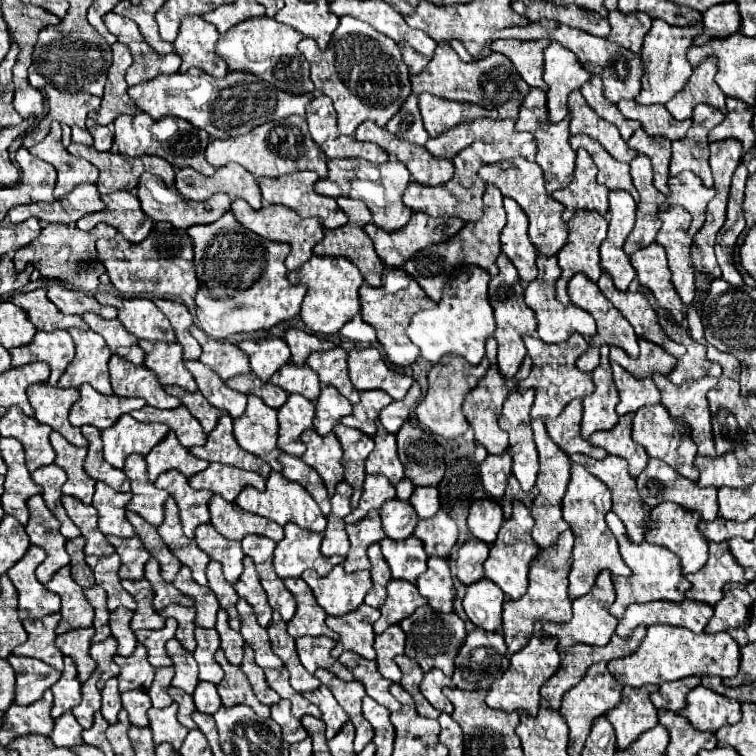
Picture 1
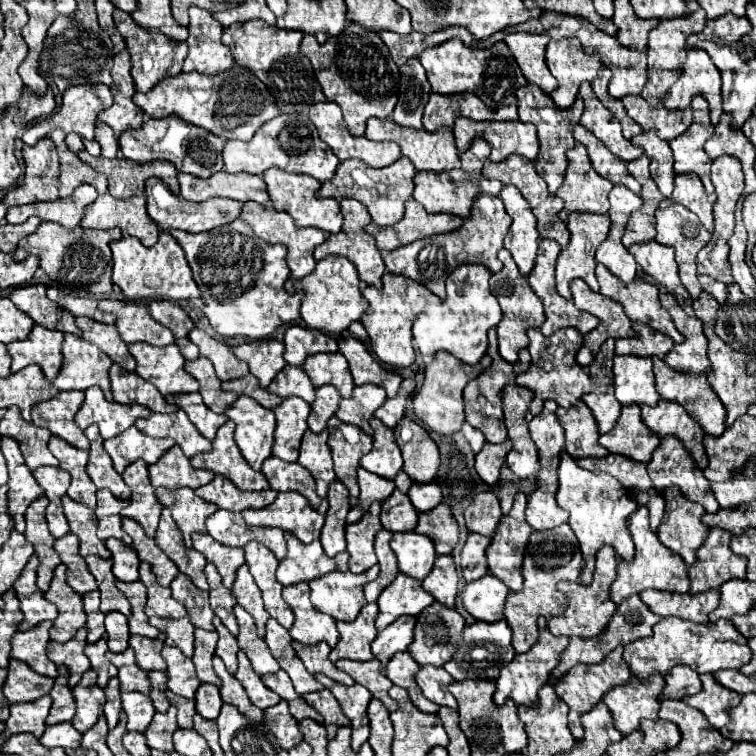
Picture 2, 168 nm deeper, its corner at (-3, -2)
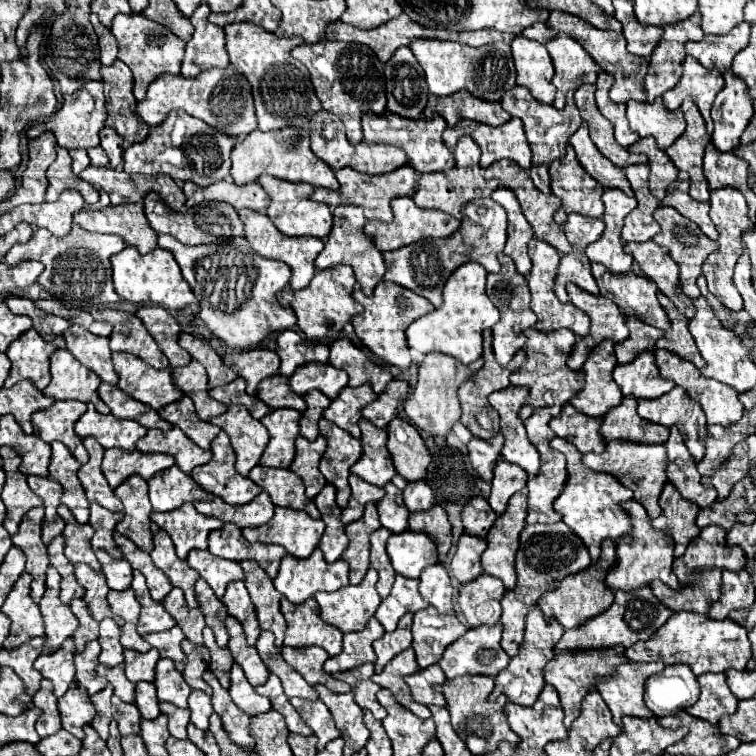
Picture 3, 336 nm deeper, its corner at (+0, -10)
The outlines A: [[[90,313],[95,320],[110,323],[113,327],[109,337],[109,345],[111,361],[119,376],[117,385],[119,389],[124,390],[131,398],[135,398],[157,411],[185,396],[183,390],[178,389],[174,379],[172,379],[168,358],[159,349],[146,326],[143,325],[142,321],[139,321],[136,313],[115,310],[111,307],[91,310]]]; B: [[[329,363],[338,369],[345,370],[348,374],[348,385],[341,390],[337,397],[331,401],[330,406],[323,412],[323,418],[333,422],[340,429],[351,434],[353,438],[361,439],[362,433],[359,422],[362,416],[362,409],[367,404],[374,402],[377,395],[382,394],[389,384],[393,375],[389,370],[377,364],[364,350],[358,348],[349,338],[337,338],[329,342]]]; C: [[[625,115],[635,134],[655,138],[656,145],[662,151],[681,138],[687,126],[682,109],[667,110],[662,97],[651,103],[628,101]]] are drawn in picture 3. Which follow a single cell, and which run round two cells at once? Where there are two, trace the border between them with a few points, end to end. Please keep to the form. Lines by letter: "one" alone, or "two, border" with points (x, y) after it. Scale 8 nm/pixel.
A: two, border (111, 351), (133, 353), (155, 368), (168, 367)
B: two, border (346, 385), (355, 387), (368, 384), (376, 395)
C: one

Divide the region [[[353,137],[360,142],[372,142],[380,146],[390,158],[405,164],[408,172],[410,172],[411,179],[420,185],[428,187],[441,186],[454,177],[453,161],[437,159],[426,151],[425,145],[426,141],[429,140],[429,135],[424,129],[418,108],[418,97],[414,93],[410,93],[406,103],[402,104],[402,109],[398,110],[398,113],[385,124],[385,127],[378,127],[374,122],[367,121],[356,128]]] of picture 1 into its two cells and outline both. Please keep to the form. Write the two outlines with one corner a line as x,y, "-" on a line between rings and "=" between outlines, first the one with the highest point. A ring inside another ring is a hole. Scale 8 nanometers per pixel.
410,93
402,109
385,124
387,130
401,140
416,146
425,146
429,140
428,132
424,129
422,117
418,108
418,97
=
372,121
360,124
353,137
360,142
372,142
380,146
390,158
405,164
411,179
420,185
441,186
454,177
453,161
437,159
426,151
425,146
409,144

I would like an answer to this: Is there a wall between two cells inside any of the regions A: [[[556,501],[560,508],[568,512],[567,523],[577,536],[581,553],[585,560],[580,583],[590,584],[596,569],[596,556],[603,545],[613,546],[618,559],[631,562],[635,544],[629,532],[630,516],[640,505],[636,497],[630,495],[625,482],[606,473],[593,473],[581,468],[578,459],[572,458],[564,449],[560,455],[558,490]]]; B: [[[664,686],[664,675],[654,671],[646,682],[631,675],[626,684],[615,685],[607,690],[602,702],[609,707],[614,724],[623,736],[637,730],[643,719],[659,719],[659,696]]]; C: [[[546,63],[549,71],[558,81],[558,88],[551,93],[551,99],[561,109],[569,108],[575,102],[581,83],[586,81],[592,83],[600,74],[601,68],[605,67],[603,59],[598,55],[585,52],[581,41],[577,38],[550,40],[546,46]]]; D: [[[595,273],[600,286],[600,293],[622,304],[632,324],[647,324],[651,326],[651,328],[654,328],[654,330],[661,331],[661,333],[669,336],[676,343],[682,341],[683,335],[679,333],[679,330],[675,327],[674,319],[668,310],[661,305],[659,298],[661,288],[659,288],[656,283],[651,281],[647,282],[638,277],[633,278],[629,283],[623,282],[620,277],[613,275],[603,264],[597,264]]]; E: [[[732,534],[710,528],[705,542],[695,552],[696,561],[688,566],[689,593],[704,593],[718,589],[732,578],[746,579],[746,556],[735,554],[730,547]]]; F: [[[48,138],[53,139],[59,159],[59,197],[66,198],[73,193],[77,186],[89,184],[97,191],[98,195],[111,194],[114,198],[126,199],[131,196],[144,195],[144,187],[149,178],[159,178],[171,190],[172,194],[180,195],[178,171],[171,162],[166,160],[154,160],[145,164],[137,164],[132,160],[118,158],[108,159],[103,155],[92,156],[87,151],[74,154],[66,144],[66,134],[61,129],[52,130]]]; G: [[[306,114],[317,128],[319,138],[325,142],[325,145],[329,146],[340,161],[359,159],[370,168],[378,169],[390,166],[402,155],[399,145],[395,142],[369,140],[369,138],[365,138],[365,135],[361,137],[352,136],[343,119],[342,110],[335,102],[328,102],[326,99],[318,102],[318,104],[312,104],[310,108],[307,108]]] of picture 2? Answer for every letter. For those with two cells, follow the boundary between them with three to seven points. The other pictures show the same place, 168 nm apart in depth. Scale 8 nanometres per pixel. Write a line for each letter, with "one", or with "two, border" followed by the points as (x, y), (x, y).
A: one
B: one
C: one
D: one
E: one
F: two, border (78, 154), (82, 161), (105, 177), (108, 192)
G: one

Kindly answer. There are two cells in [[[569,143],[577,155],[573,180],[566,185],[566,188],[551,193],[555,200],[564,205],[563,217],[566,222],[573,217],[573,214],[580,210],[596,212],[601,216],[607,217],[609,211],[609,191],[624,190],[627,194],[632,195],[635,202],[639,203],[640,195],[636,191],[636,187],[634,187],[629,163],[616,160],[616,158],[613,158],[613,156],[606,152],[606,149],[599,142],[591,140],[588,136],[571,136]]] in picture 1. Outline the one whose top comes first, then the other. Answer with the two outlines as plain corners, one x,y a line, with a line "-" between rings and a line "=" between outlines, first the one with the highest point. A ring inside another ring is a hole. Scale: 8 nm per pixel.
571,136
569,143
574,151
583,149
590,153
598,169
597,181
606,186
608,191
624,190
627,194
632,195
635,202
639,203
640,195
636,191
636,187
634,187
629,163
616,160
606,152
606,149
599,142
591,140
588,136
=
577,150
576,155
573,180
566,185
566,188
551,195
564,205
563,217
566,222
580,210
596,212
607,217
609,191
597,181
596,164
586,150

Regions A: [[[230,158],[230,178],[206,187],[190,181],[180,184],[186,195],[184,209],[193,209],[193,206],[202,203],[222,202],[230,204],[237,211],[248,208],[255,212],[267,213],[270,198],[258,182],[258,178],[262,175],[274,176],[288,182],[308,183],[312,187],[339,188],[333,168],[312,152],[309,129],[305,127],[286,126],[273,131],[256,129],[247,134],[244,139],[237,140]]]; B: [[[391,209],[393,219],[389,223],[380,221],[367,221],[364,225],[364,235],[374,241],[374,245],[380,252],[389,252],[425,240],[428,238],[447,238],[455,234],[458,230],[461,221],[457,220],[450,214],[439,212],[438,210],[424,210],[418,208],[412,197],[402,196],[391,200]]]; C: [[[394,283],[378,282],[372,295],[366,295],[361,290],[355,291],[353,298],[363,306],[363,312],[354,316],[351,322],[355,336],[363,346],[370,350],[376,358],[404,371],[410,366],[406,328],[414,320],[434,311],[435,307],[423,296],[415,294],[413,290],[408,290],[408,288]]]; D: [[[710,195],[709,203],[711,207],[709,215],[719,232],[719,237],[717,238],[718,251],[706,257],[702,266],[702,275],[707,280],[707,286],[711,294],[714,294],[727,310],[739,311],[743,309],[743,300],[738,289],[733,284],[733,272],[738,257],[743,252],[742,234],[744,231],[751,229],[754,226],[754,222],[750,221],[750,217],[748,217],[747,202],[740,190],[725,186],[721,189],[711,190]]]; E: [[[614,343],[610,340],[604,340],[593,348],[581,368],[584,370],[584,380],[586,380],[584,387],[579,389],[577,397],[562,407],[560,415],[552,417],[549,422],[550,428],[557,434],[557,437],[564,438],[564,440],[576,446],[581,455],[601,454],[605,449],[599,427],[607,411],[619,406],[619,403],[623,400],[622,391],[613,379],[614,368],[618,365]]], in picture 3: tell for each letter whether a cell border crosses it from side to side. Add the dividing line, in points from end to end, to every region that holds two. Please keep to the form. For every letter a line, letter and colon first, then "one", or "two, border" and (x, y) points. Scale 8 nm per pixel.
A: two, border (230, 178), (237, 184), (257, 181)
B: one
C: one
D: one
E: two, border (569, 404), (572, 404), (587, 415), (602, 418)

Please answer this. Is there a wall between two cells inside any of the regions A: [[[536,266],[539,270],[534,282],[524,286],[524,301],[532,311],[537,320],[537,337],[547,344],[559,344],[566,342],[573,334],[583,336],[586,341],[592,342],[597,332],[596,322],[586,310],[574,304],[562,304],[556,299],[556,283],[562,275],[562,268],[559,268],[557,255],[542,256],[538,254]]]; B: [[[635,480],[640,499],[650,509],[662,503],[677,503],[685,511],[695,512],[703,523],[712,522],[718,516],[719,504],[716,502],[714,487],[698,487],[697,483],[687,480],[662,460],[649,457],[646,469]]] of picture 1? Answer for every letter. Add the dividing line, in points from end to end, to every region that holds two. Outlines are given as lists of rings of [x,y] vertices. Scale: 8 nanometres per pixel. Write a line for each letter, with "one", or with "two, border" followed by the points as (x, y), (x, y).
A: one
B: one

